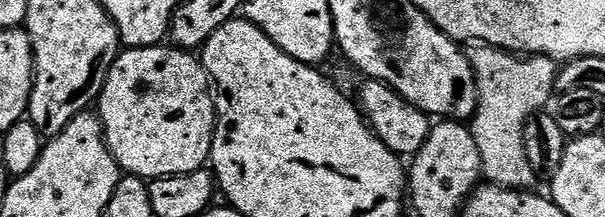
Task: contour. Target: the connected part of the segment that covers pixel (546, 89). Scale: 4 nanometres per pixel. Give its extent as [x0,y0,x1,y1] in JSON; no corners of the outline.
[467,44,557,190]

